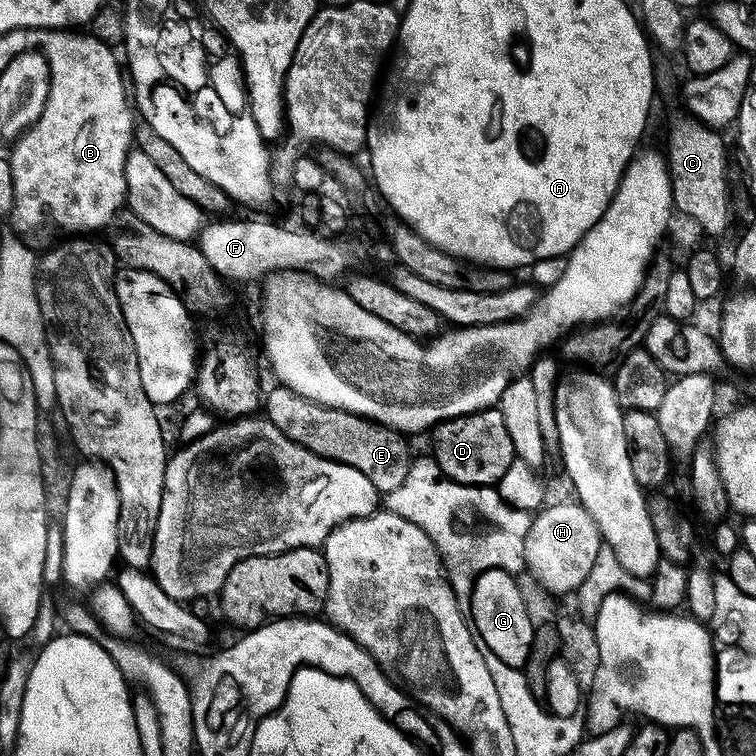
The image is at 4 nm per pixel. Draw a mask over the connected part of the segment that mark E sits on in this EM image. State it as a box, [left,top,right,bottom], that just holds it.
[262,387,413,494]

